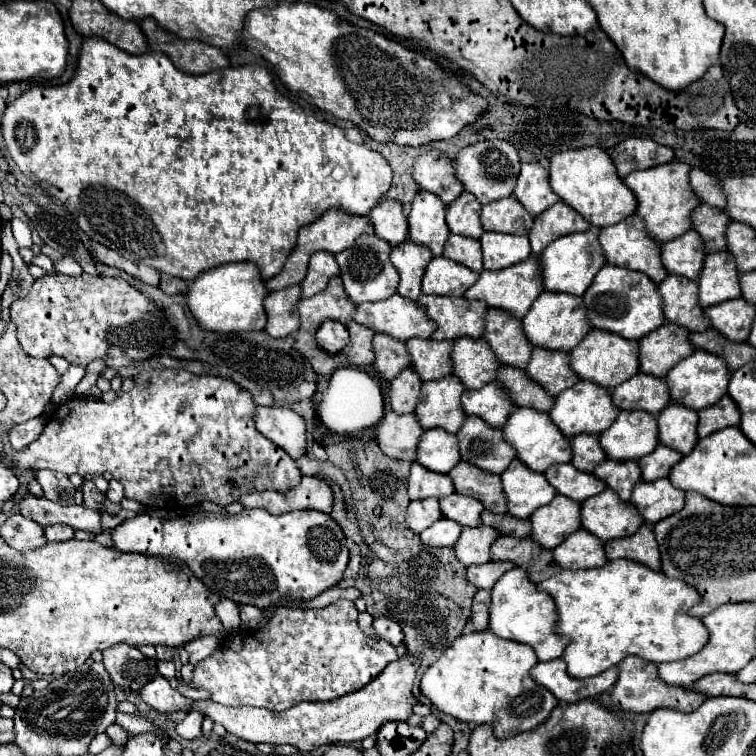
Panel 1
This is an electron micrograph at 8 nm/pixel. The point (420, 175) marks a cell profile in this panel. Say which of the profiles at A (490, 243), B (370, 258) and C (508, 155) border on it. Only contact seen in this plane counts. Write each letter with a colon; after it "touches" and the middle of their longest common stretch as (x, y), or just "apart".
A: apart
B: apart
C: touches (456, 176)

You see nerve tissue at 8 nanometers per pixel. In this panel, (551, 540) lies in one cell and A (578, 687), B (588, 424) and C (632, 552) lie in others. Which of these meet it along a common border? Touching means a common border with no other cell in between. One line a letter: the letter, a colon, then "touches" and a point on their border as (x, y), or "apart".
A: apart
B: apart
C: apart

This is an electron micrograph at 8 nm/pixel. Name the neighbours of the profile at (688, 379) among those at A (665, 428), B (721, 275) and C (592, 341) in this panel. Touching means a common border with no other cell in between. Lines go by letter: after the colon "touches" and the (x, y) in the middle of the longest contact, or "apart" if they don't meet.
A: touches (684, 405)
B: apart
C: apart

